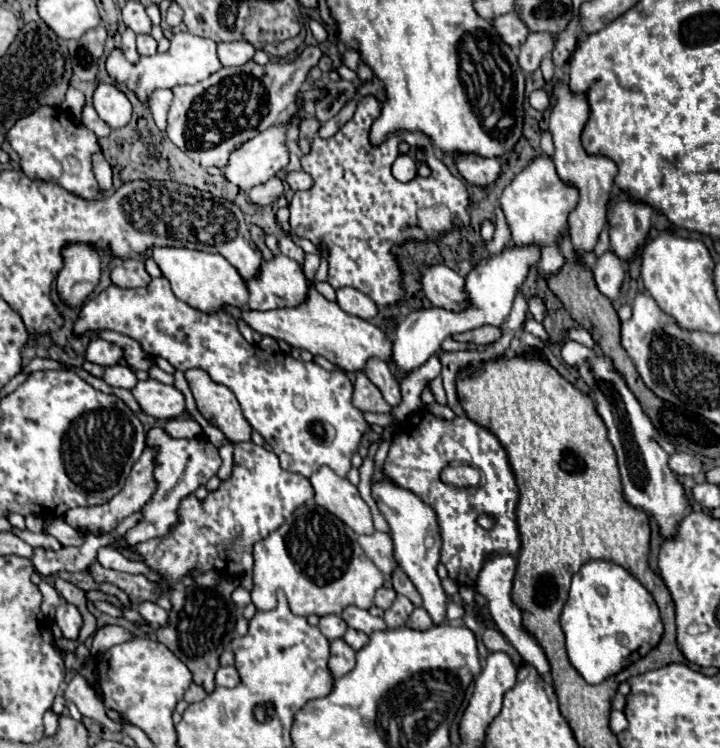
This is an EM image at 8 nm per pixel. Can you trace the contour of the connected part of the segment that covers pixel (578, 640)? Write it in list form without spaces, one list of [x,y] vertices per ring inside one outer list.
[[[588,561],[572,577],[570,597],[562,611],[562,629],[566,635],[566,649],[570,663],[588,683],[602,683],[606,677],[626,669],[630,663],[642,659],[660,641],[660,611],[648,589],[630,575],[624,567],[612,561]]]

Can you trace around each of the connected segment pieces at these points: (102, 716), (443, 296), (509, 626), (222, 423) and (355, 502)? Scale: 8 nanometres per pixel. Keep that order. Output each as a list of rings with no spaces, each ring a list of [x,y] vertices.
[[[76,675],[76,677],[66,685],[64,693],[56,696],[52,710],[56,714],[64,714],[68,708],[68,701],[72,701],[82,715],[86,715],[86,717],[102,723],[102,725],[108,727],[110,731],[120,731],[120,725],[106,717],[106,707],[104,707],[104,703],[102,703],[100,695],[82,679],[82,675]]]
[[[430,265],[420,277],[420,285],[434,307],[460,311],[466,305],[464,277],[446,265]]]
[[[496,555],[490,561],[484,563],[478,579],[476,579],[476,589],[488,599],[488,607],[490,607],[490,615],[496,621],[500,633],[514,645],[514,649],[522,655],[524,661],[528,661],[530,665],[536,667],[536,671],[540,675],[550,675],[550,663],[546,659],[544,649],[540,647],[540,643],[536,641],[536,637],[532,633],[526,631],[526,627],[522,625],[522,611],[520,607],[516,607],[516,603],[512,603],[512,581],[514,581],[514,573],[516,573],[516,559],[510,555]]]
[[[188,369],[184,375],[202,417],[210,425],[218,427],[228,441],[232,443],[250,441],[252,427],[244,419],[240,403],[234,397],[234,393],[228,387],[214,383],[210,375],[202,369]]]
[[[322,467],[310,477],[310,483],[316,491],[314,501],[342,519],[354,533],[374,531],[368,503],[346,477],[338,477],[330,467]]]

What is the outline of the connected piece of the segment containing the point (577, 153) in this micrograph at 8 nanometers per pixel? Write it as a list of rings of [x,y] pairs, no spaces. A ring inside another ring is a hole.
[[[556,81],[552,89],[554,105],[550,107],[550,133],[554,139],[554,165],[560,175],[560,179],[576,185],[580,189],[580,201],[576,209],[568,217],[568,229],[570,239],[578,255],[592,253],[596,239],[600,231],[606,227],[606,203],[610,199],[610,193],[614,189],[614,177],[616,177],[616,163],[604,155],[588,155],[582,147],[580,135],[584,129],[584,123],[588,121],[588,97],[572,91],[568,87],[568,81]]]

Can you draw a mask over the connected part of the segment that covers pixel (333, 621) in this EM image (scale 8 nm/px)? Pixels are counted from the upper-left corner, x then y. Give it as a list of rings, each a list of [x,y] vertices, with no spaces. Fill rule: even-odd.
[[[324,615],[324,617],[320,617],[318,629],[324,633],[324,637],[328,641],[334,641],[334,639],[344,635],[348,625],[344,623],[344,619],[340,619],[340,615]]]

